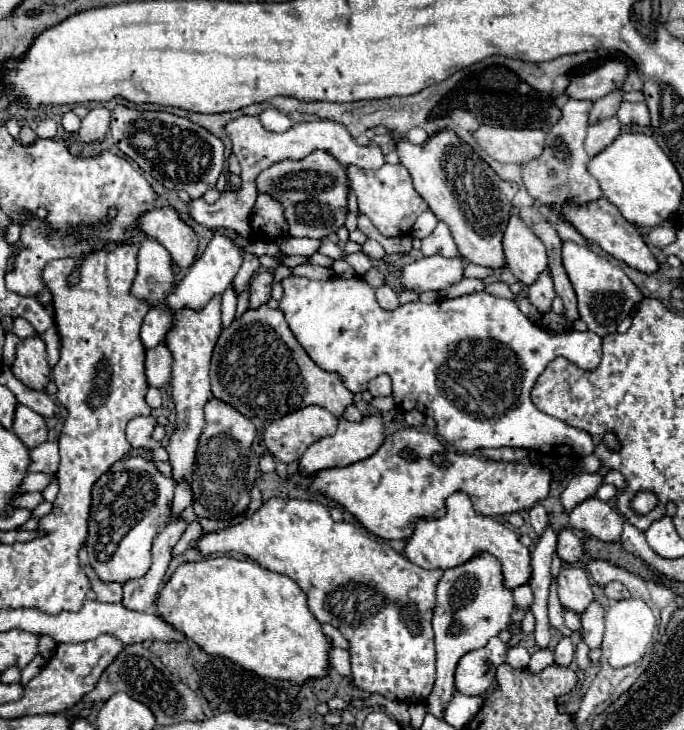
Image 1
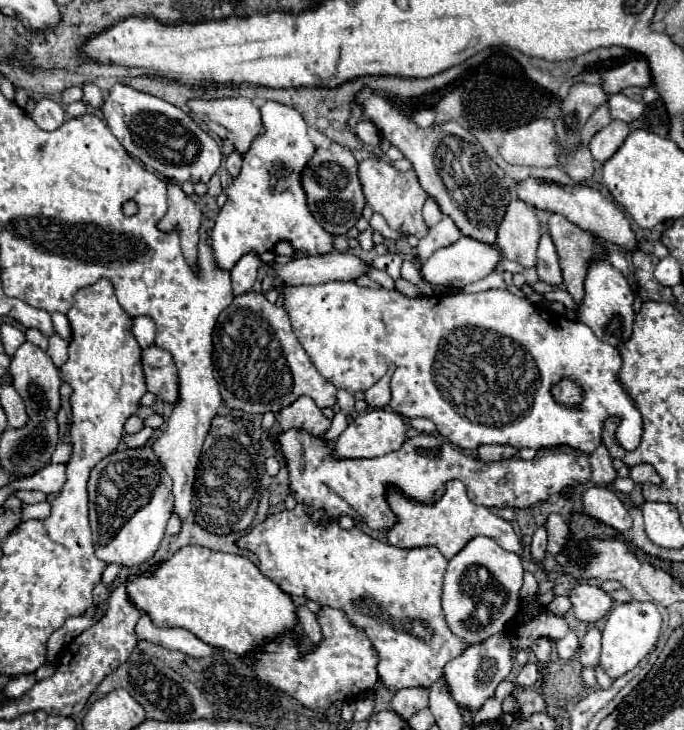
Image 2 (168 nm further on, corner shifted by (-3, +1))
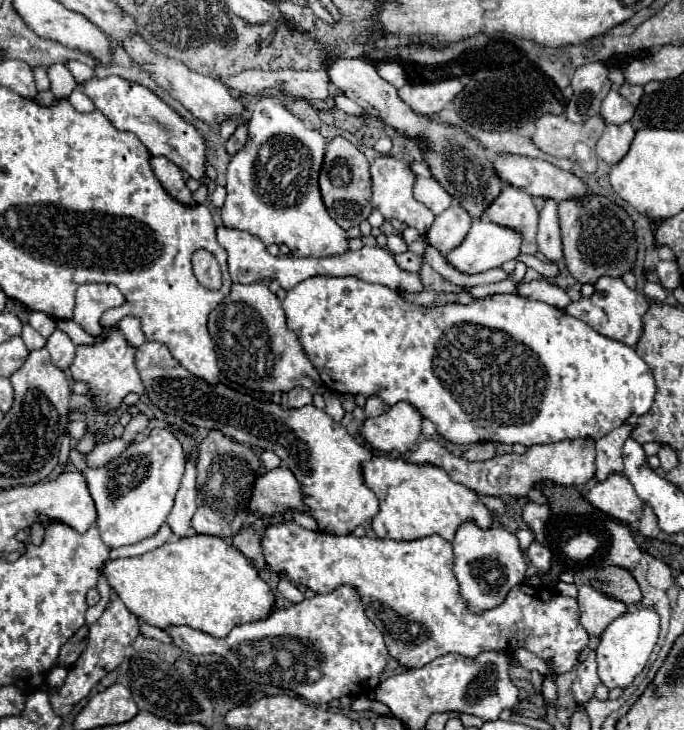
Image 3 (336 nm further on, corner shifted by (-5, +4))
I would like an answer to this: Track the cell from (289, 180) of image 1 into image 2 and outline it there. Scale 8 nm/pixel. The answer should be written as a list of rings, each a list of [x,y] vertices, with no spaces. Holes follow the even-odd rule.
[[[331,143],[329,149],[317,149],[307,163],[307,169],[303,169],[301,185],[307,193],[311,215],[319,221],[319,225],[323,225],[323,229],[327,229],[327,233],[347,235],[347,231],[355,227],[365,205],[365,197],[357,179],[357,161],[347,147]]]

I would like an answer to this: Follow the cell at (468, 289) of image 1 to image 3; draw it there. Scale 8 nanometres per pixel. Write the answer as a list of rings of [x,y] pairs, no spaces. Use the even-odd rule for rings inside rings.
[[[543,280],[521,284],[519,290],[517,290],[517,294],[525,296],[525,298],[531,298],[531,300],[547,302],[547,304],[557,306],[557,308],[565,308],[567,304],[571,304],[571,298],[567,296],[567,292],[563,288],[553,286],[549,282],[543,282]]]

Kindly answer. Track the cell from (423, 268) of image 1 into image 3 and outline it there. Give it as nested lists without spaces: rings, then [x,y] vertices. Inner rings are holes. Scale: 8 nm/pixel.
[[[475,220],[467,238],[463,240],[463,244],[447,254],[447,262],[463,274],[479,274],[479,272],[485,272],[491,268],[499,268],[503,262],[517,258],[521,242],[523,242],[521,234],[513,228],[497,226],[491,220]]]

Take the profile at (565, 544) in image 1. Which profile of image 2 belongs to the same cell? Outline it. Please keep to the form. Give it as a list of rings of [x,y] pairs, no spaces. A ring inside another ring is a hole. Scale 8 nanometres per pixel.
[[[551,513],[551,515],[549,515],[545,527],[547,527],[547,533],[549,533],[547,551],[549,551],[551,555],[559,555],[559,553],[565,549],[567,541],[569,541],[571,529],[569,529],[567,521],[565,521],[561,515],[557,515],[557,513]]]

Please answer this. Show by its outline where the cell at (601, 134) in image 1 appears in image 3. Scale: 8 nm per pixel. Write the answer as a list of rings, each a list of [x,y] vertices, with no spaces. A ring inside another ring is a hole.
[[[629,122],[609,124],[597,142],[597,148],[595,148],[597,156],[607,164],[617,164],[629,152],[633,136],[635,136],[635,130],[631,128]]]

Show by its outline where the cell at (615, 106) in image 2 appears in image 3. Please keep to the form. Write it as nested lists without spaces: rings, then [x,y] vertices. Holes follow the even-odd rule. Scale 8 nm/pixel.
[[[611,90],[607,94],[607,98],[603,100],[603,106],[601,106],[601,118],[605,118],[607,124],[629,122],[633,112],[635,112],[635,108],[615,90]]]

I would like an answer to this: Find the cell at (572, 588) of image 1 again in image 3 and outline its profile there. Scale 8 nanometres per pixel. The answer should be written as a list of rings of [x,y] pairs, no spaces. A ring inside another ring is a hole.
[[[587,584],[579,588],[577,600],[581,610],[581,624],[589,636],[601,636],[609,622],[627,612],[627,606],[623,602],[607,598]]]

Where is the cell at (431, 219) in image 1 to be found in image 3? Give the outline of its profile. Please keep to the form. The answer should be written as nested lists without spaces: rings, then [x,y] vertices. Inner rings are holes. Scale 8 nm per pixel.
[[[415,174],[415,186],[413,186],[413,196],[421,204],[425,204],[433,214],[441,214],[447,210],[453,202],[451,194],[435,180],[435,178],[423,178]]]

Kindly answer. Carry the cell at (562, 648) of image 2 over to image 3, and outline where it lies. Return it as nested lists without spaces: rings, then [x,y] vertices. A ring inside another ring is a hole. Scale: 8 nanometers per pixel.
[[[291,520],[285,524],[269,526],[261,544],[265,562],[269,564],[271,572],[285,574],[289,580],[313,590],[315,594],[327,594],[345,582],[355,586],[361,594],[365,614],[383,632],[389,654],[397,658],[399,664],[403,664],[405,668],[421,668],[427,662],[445,654],[461,654],[467,658],[475,658],[485,650],[507,654],[507,658],[515,662],[515,650],[523,646],[525,650],[533,652],[545,662],[551,662],[553,674],[567,674],[577,664],[581,650],[589,644],[589,634],[579,622],[577,598],[545,590],[543,586],[517,584],[513,586],[513,590],[509,590],[501,606],[495,606],[493,610],[485,612],[471,612],[459,594],[457,578],[453,574],[453,548],[447,540],[443,540],[437,534],[411,542],[395,542],[369,536],[357,538],[353,534],[335,536],[319,530],[311,532]]]

